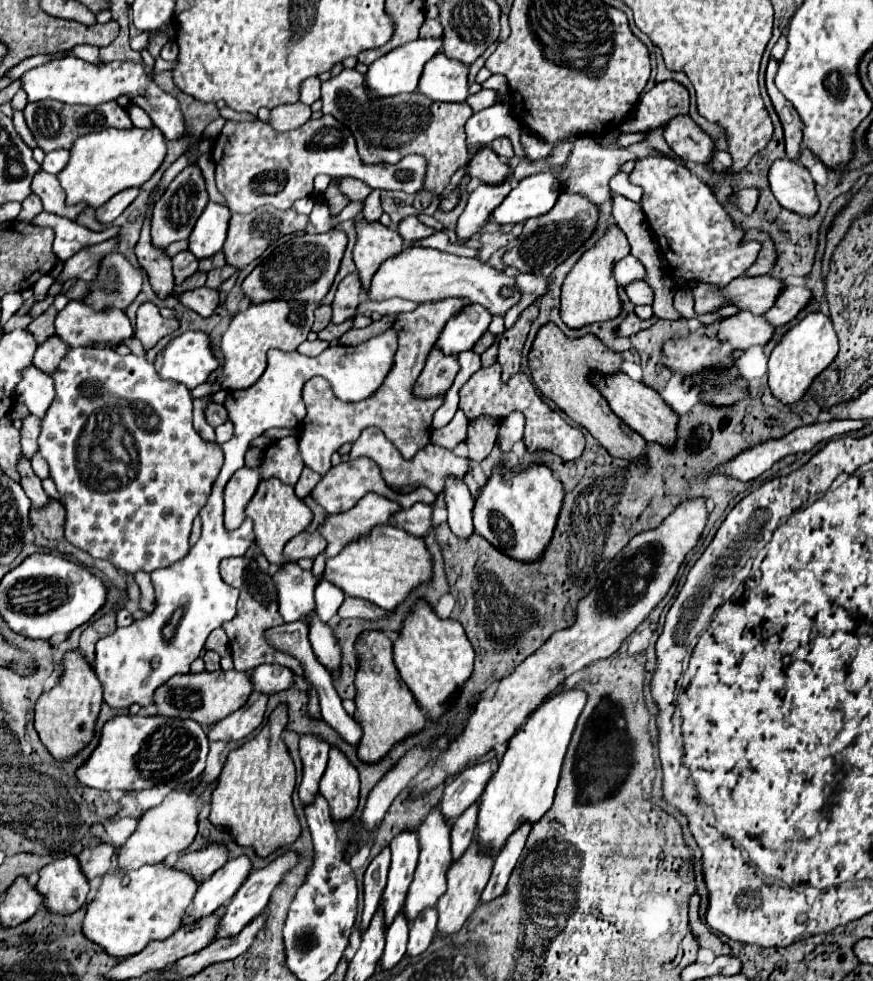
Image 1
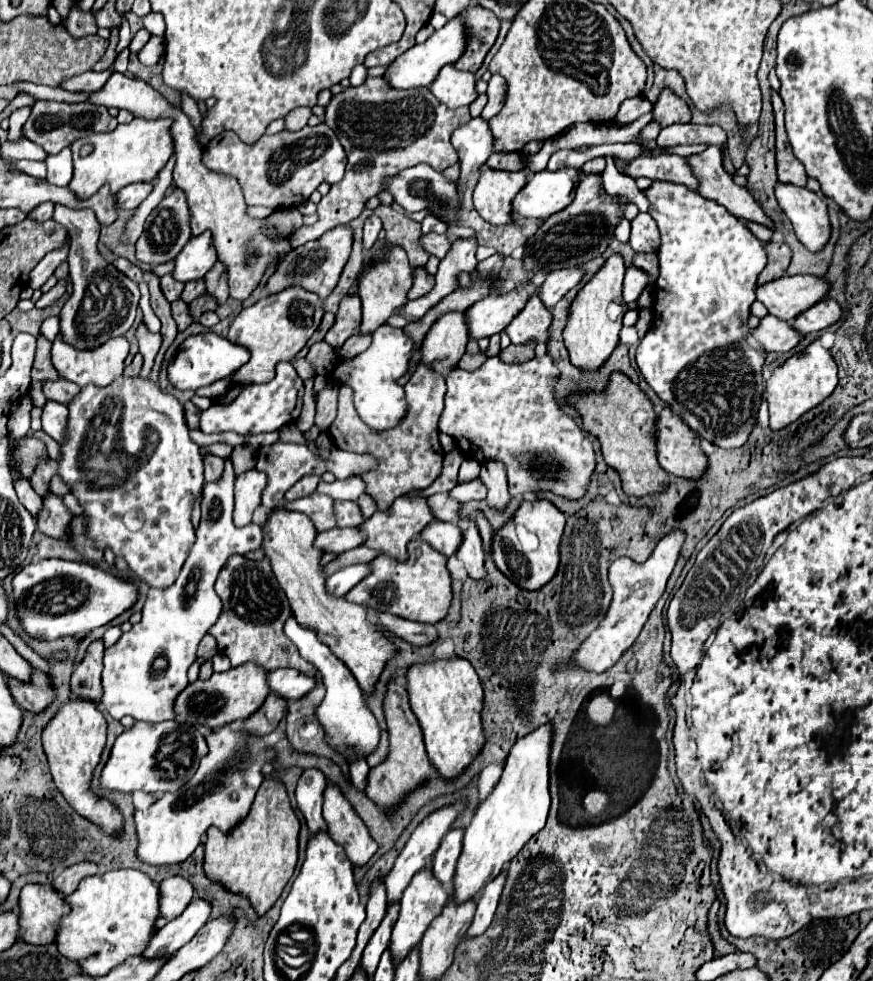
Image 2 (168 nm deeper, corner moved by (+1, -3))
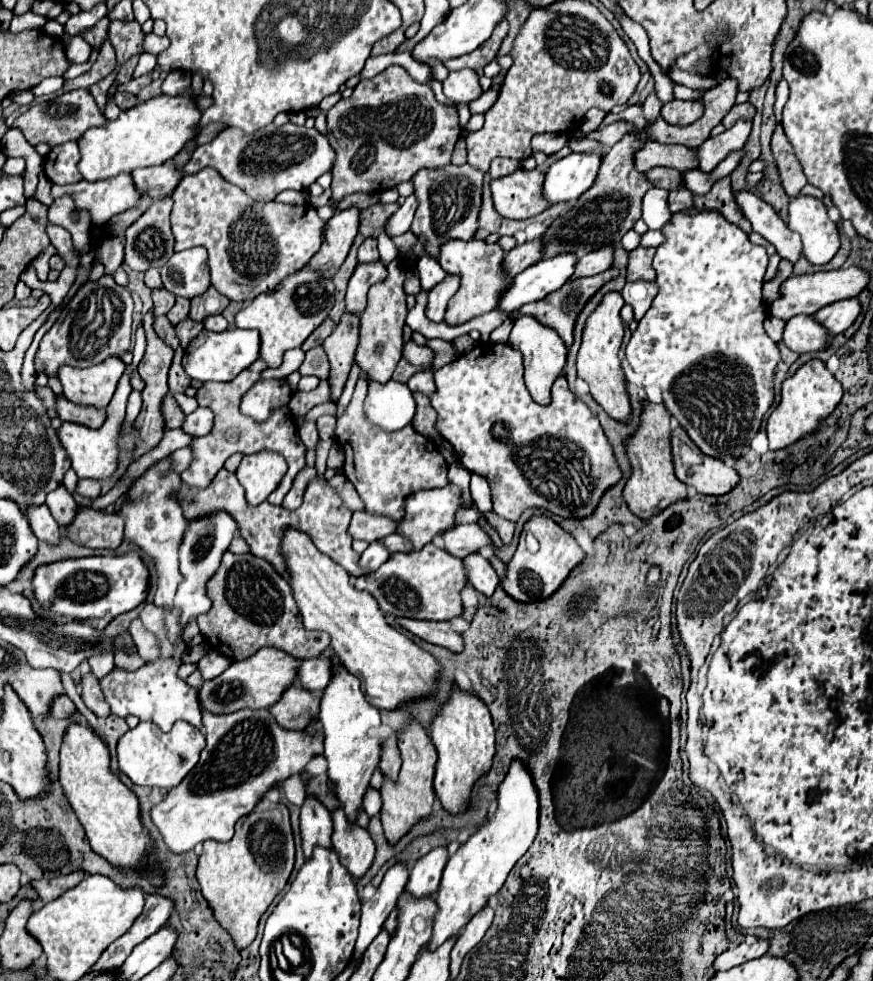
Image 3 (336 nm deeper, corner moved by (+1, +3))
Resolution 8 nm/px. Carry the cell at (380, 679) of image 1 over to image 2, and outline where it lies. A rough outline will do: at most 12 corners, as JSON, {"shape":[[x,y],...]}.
{"shape":[[386,685],[390,751],[370,769],[366,795],[398,805],[430,779],[420,723],[406,687]]}

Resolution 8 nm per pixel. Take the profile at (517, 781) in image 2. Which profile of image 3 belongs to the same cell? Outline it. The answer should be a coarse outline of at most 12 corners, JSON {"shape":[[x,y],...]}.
{"shape":[[514,761],[498,809],[446,863],[434,951],[488,905],[538,831]]}

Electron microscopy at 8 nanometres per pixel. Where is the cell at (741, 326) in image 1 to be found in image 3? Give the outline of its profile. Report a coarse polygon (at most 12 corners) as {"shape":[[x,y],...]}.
{"shape":[[810,315],[786,323],[796,353],[824,351],[832,335]]}

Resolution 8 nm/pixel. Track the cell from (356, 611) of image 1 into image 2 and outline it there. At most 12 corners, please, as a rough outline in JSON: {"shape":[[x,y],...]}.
{"shape":[[378,613],[378,625],[396,637],[426,645],[438,637],[434,625]]}

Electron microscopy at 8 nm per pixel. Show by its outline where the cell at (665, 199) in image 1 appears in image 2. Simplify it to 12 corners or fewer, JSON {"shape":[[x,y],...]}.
{"shape":[[678,183],[638,369],[724,449],[756,425],[766,351],[746,321],[766,251]]}

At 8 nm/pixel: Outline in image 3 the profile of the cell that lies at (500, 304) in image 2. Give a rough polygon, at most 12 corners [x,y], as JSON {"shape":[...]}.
{"shape":[[574,253],[542,259],[500,297],[510,315],[572,277]]}

